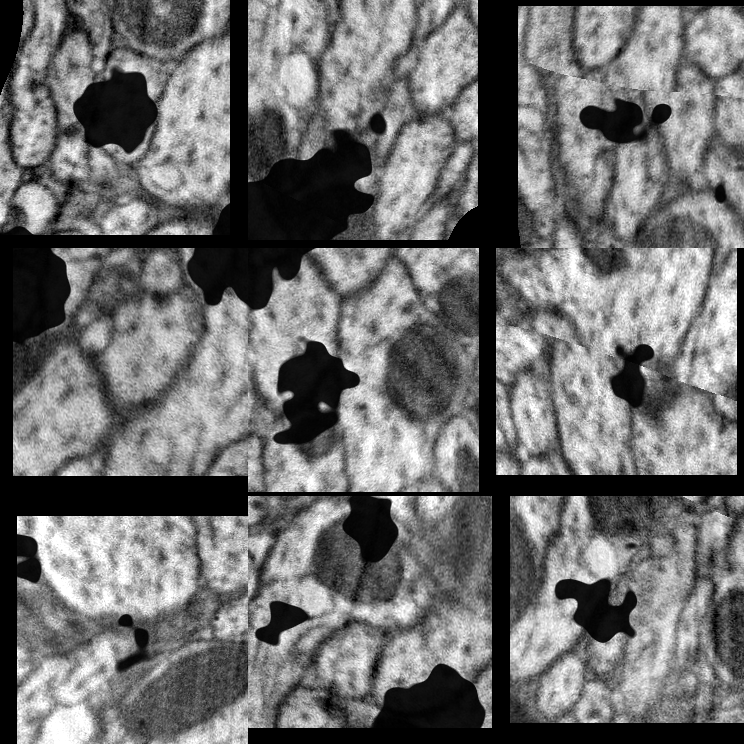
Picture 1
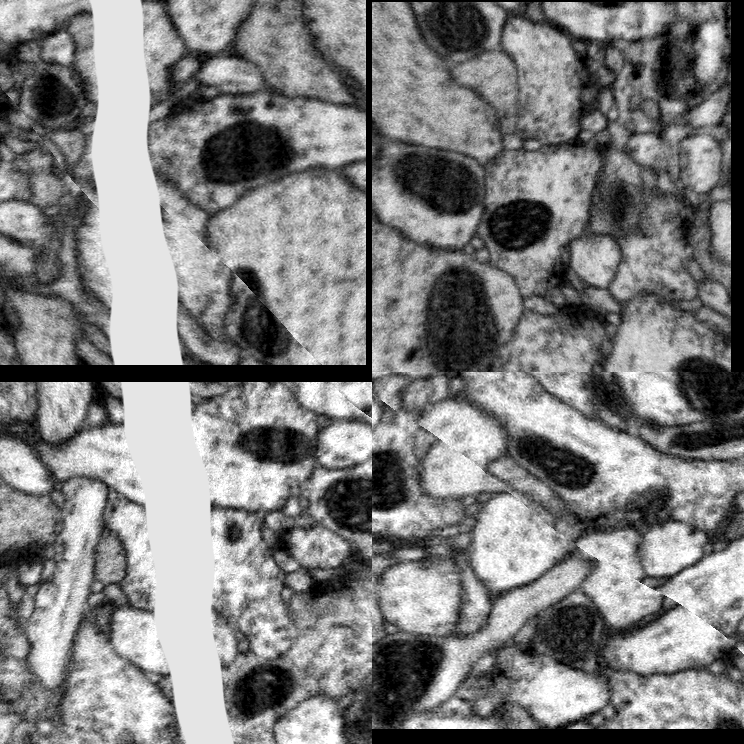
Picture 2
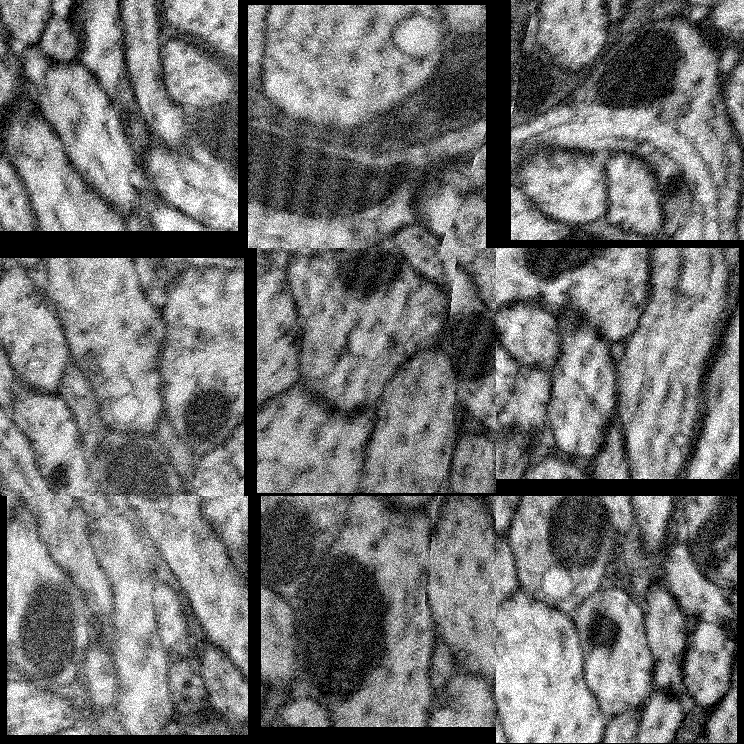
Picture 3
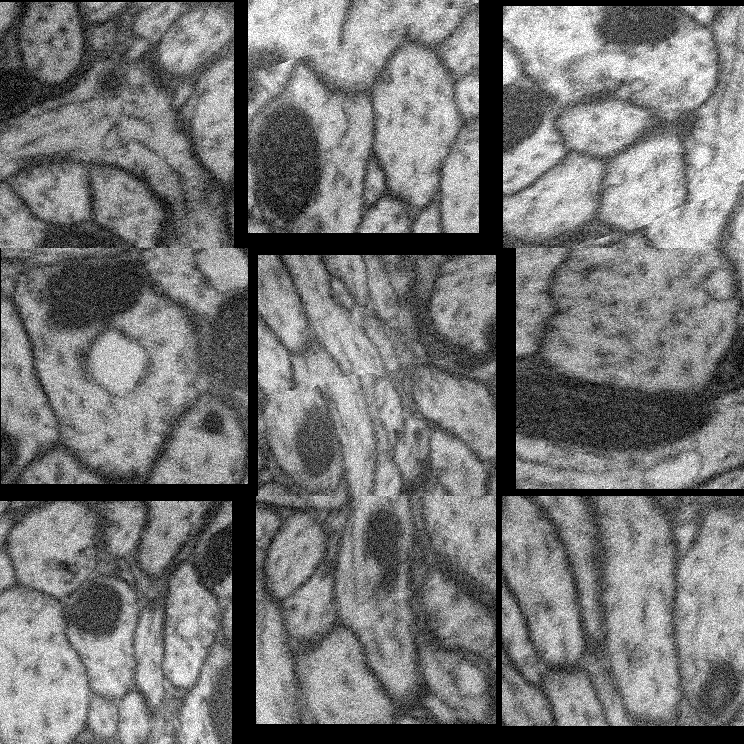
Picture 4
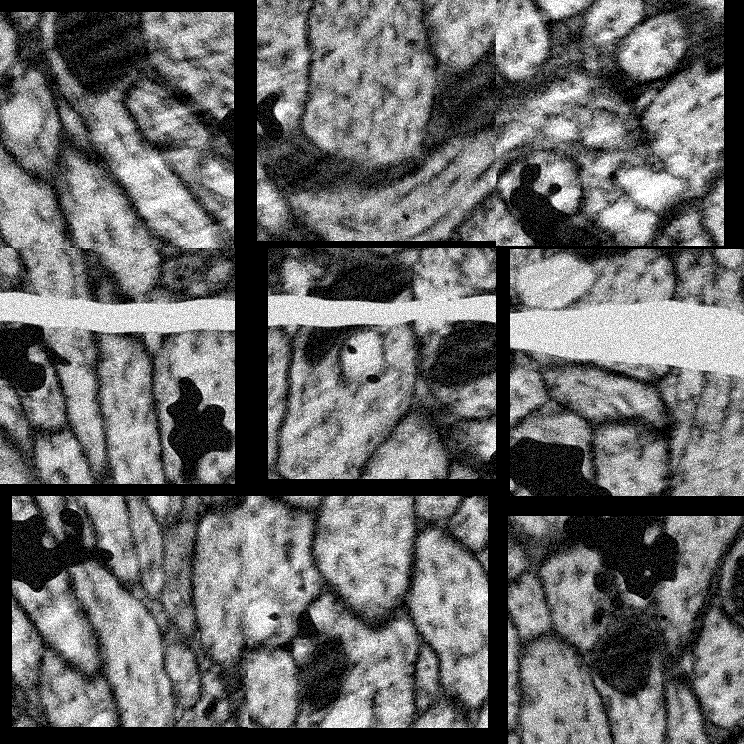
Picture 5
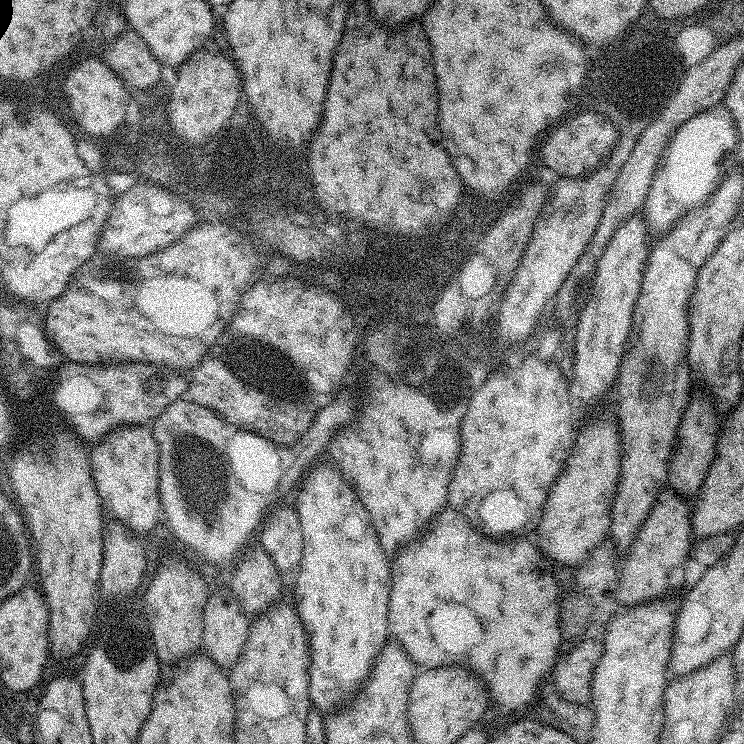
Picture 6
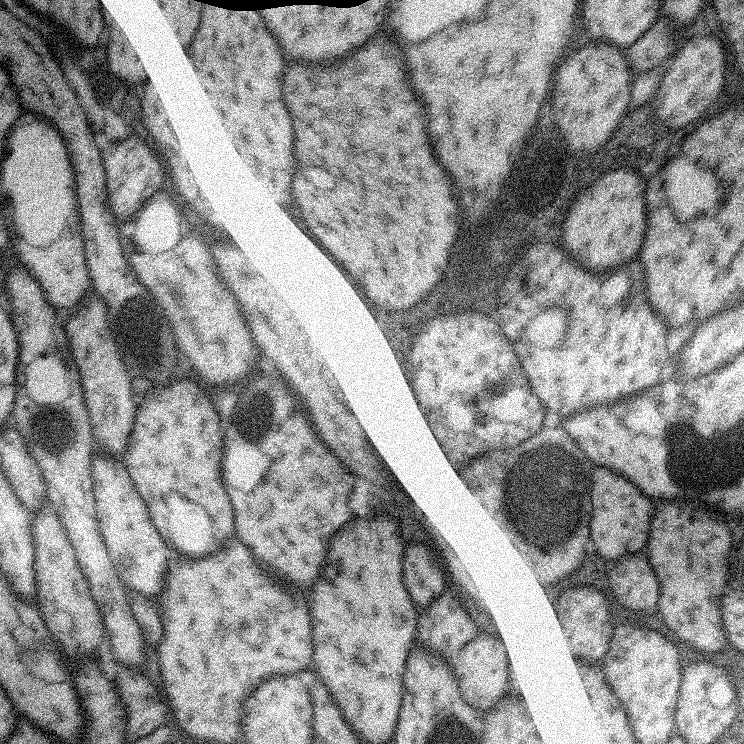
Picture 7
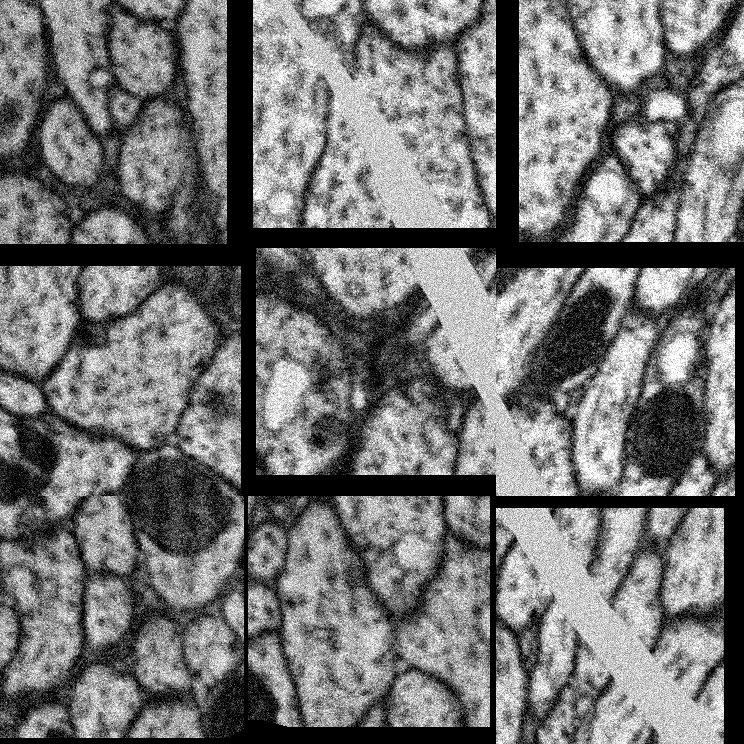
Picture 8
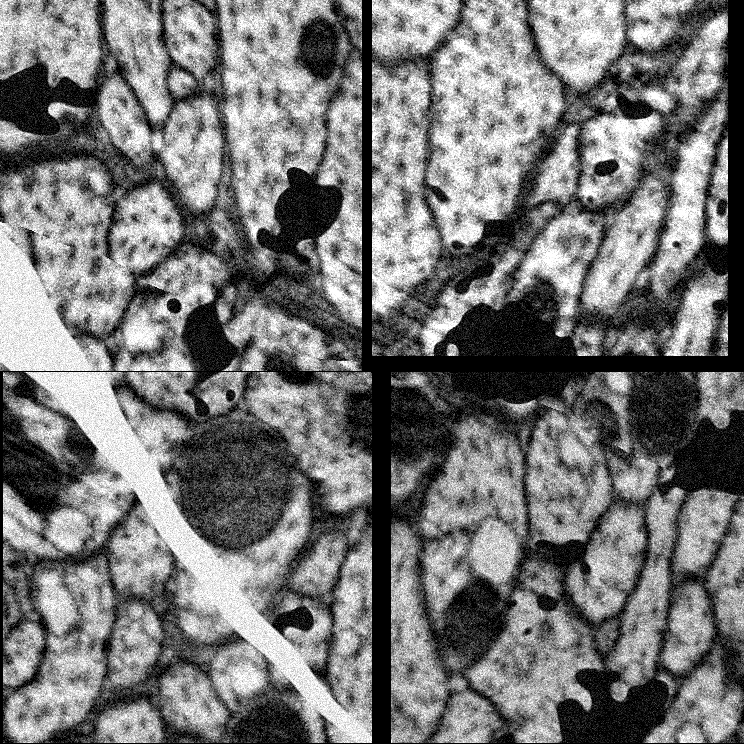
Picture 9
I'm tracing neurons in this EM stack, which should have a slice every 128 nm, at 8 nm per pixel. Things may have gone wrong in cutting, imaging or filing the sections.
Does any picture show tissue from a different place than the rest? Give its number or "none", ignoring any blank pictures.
2

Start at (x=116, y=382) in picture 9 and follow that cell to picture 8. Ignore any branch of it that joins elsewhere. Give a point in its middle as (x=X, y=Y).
(x=24, y=399)

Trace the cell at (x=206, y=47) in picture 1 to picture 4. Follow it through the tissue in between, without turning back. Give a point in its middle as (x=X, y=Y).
(x=37, y=684)

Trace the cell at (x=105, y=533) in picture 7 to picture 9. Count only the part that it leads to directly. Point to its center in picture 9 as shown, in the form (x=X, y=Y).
(x=600, y=583)

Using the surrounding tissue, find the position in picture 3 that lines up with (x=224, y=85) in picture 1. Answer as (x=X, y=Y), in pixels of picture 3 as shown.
(x=524, y=625)

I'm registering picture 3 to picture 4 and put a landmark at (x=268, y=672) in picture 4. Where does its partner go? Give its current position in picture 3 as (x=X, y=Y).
(x=27, y=144)

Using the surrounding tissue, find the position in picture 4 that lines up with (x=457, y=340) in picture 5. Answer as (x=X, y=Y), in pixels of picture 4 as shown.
(x=227, y=342)

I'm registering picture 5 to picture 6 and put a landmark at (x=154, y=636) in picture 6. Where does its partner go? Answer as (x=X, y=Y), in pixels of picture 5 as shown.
(x=597, y=656)

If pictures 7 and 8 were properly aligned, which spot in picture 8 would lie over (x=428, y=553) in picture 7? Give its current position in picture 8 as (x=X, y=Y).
(x=256, y=516)

